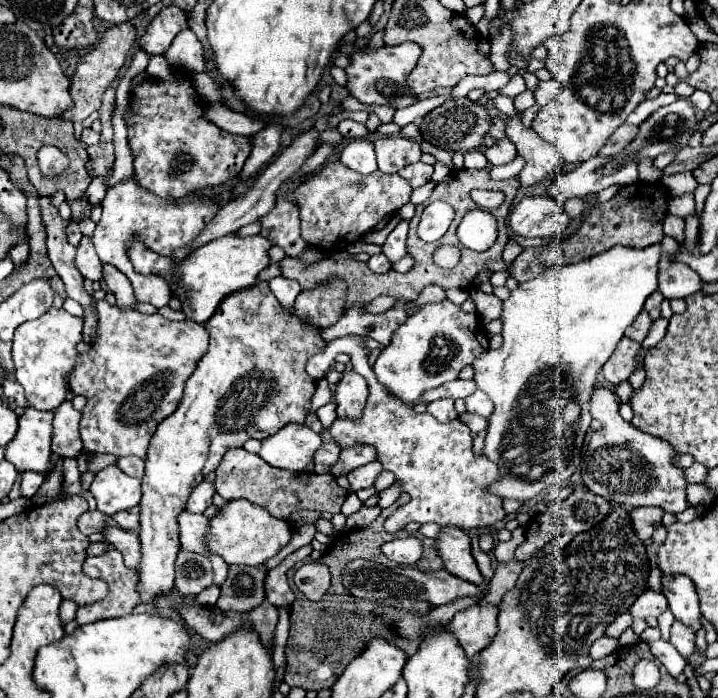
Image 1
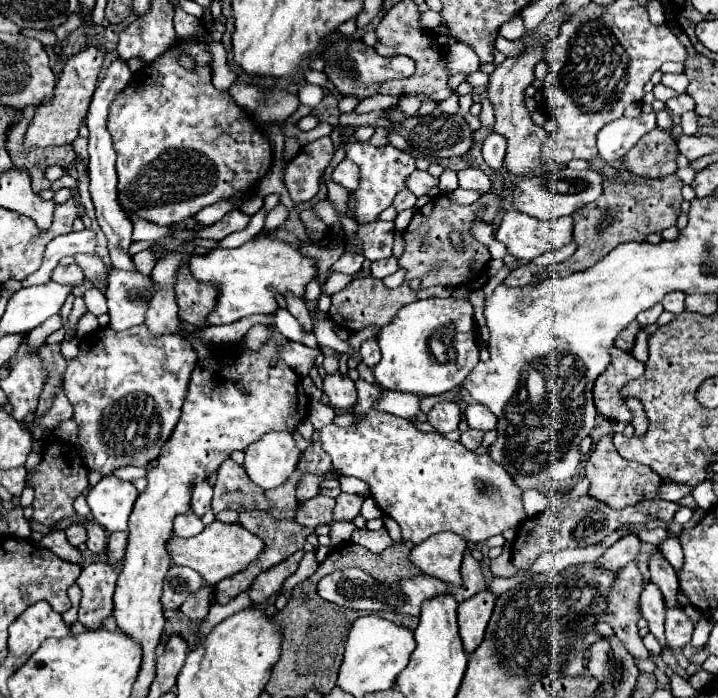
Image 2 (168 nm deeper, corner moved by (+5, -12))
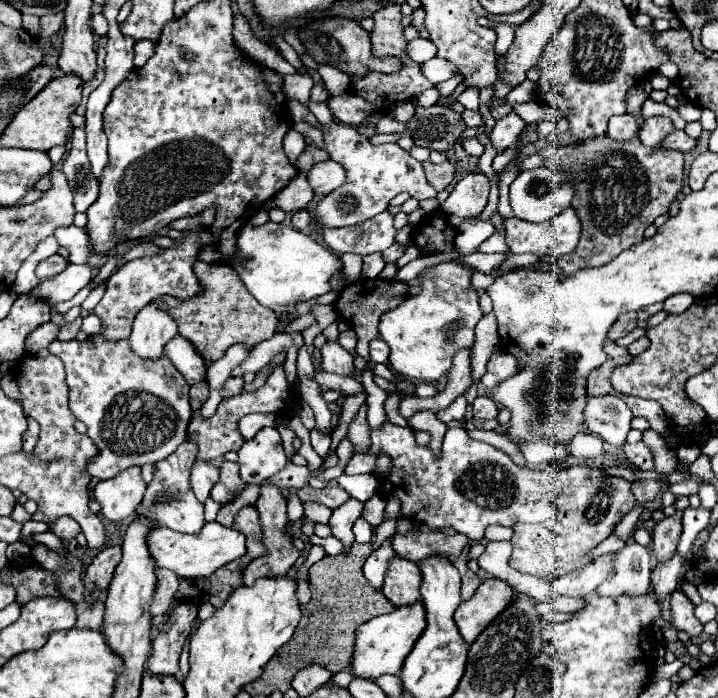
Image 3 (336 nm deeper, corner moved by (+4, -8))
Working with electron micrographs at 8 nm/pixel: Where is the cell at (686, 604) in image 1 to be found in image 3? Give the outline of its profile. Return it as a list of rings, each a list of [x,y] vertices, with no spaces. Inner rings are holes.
[[[682,512],[666,516],[662,522],[656,524],[652,532],[652,554],[658,562],[670,560],[674,556],[680,534],[682,534]]]

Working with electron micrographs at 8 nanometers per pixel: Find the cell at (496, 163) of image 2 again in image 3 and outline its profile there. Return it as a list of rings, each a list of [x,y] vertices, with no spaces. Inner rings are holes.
[[[514,110],[508,116],[500,118],[490,132],[490,142],[496,148],[496,152],[502,152],[508,146],[512,146],[518,140],[524,126],[526,126],[526,122]]]

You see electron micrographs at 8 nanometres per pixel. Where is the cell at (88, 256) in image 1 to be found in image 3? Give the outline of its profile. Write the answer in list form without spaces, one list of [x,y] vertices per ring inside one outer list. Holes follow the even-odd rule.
[[[54,254],[54,256],[50,256],[50,258],[46,258],[46,260],[42,260],[40,264],[38,264],[38,268],[36,268],[36,276],[40,278],[40,280],[44,280],[44,278],[50,278],[50,276],[56,276],[56,274],[60,274],[64,268],[68,268],[68,260],[66,258],[62,258],[60,254]]]

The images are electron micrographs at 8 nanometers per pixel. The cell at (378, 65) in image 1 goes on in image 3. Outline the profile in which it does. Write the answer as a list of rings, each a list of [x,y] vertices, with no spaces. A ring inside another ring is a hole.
[[[320,18],[320,20],[308,22],[300,30],[300,40],[306,46],[308,54],[316,62],[330,64],[330,66],[338,68],[340,72],[344,72],[350,78],[364,78],[372,70],[390,74],[390,72],[400,72],[400,68],[402,68],[400,58],[396,58],[396,56],[386,56],[386,58],[372,56],[370,34],[358,22],[354,22],[354,20],[346,20],[346,18]]]

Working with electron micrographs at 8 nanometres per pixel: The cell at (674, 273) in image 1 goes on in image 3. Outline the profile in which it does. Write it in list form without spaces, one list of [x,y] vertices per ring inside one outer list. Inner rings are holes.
[[[674,294],[668,300],[664,300],[664,310],[668,314],[680,314],[686,308],[690,308],[692,302],[694,302],[694,296],[692,294]]]

